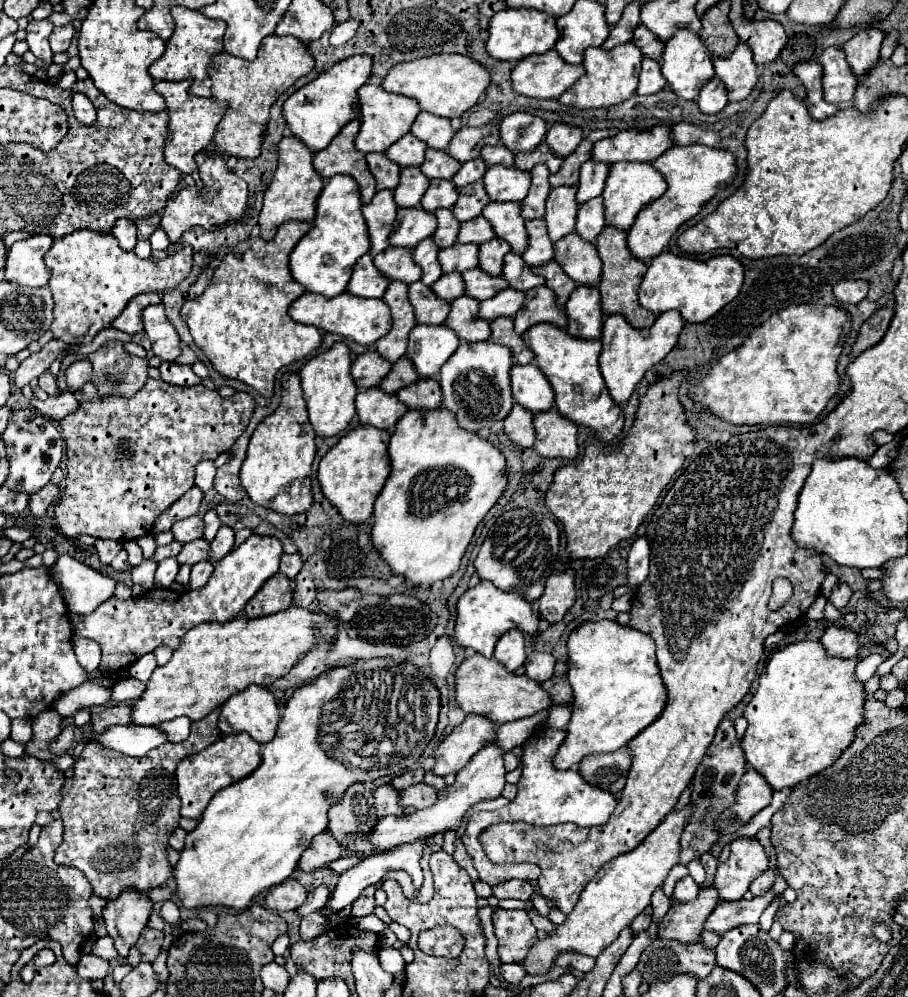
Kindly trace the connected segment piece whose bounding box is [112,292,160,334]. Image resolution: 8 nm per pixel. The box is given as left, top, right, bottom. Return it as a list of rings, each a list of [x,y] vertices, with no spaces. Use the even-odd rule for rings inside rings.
[[[138,294],[134,296],[128,306],[122,310],[122,314],[112,322],[112,328],[118,328],[126,334],[135,334],[143,330],[142,310],[150,304],[160,304],[160,294]]]

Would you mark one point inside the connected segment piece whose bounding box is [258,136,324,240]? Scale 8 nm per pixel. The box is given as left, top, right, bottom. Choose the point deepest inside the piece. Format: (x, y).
(292, 194)

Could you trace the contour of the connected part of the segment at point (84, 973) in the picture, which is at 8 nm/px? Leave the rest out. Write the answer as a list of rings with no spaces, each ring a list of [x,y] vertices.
[[[82,954],[80,962],[76,964],[76,972],[86,980],[98,980],[108,974],[108,962],[92,954]]]

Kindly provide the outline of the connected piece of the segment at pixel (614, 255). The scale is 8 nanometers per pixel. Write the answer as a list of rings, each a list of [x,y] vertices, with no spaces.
[[[606,226],[600,236],[596,238],[596,250],[602,260],[602,280],[598,284],[600,296],[602,296],[602,312],[604,314],[622,314],[630,326],[636,330],[650,328],[656,320],[656,314],[642,308],[638,304],[638,286],[646,274],[646,264],[634,258],[626,246],[626,232],[616,230],[612,226]]]

